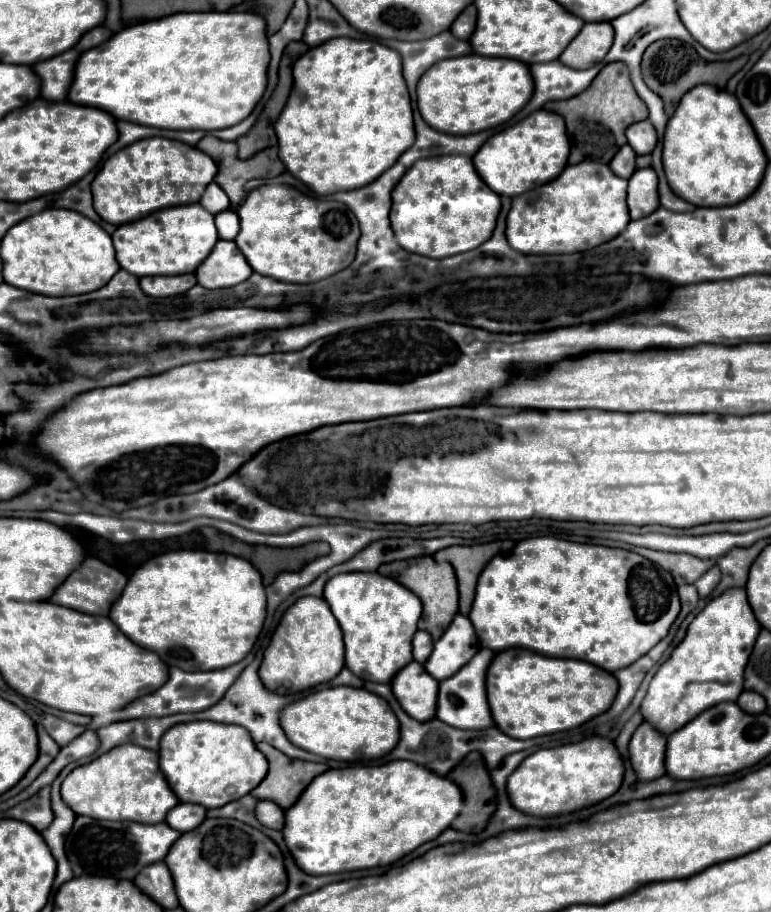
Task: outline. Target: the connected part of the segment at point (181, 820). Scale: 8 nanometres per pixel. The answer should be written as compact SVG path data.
M180 803L176 805L168 817L166 817L166 823L180 831L180 833L186 833L186 831L192 831L196 829L202 821L206 819L206 809L200 807L200 805L192 805L192 803Z

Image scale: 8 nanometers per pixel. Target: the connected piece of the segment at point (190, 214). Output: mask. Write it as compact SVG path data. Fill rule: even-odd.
M200 203L168 207L154 211L152 215L120 225L114 235L116 261L122 269L136 277L178 275L194 273L196 267L210 255L218 241L214 217L200 207Z

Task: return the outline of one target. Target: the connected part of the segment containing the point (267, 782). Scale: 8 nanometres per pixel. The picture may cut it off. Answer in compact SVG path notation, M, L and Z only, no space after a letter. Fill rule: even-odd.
M258 743L256 747L266 755L270 769L264 781L252 791L252 797L260 801L270 799L282 809L288 809L290 805L294 805L294 801L308 787L308 783L316 775L328 769L326 763L308 763L308 761L288 759L284 753L276 751L268 743ZM302 769L304 769L304 781L302 781ZM302 783L304 783L304 789L302 789Z

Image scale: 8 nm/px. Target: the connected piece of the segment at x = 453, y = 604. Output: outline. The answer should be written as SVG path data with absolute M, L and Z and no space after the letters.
M418 557L410 563L406 563L398 573L396 569L390 573L398 583L408 587L416 597L422 601L422 621L418 623L420 631L428 631L432 639L436 641L442 631L448 627L448 623L454 619L458 613L458 587L456 587L456 575L450 563L436 563L432 557Z

